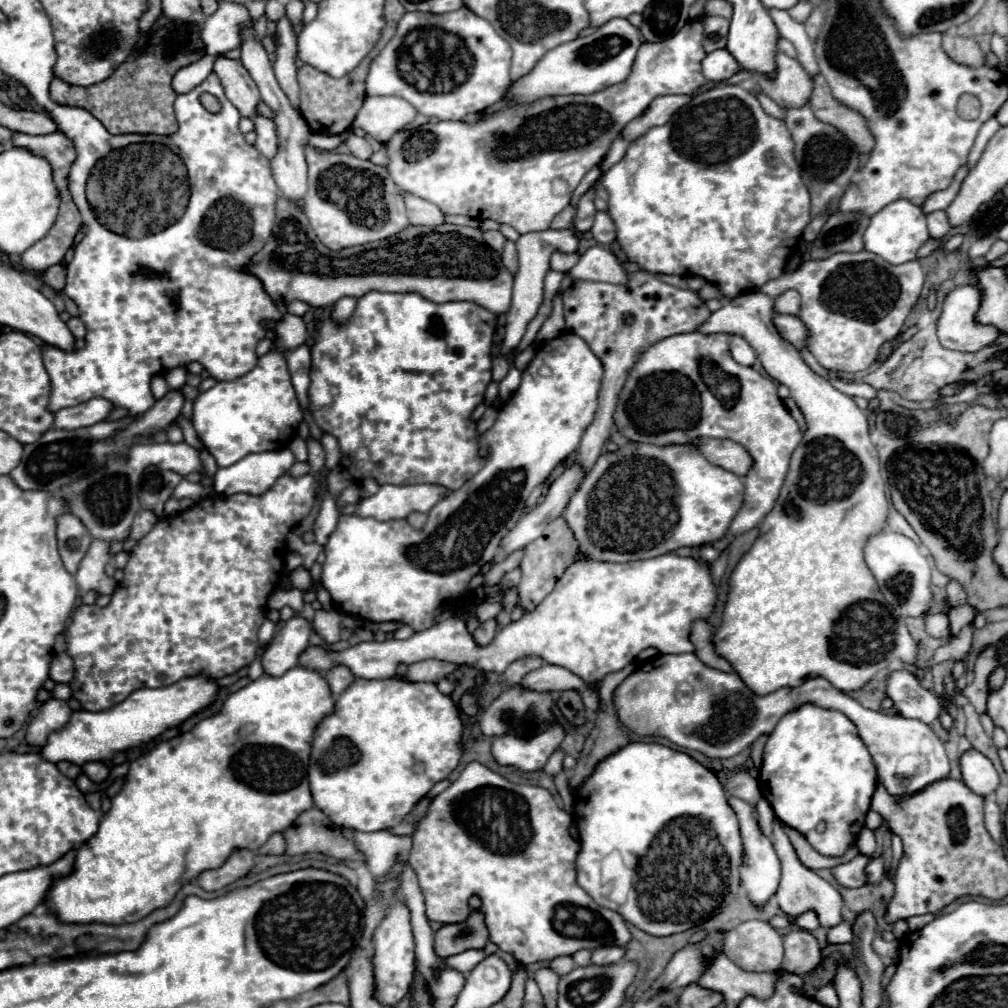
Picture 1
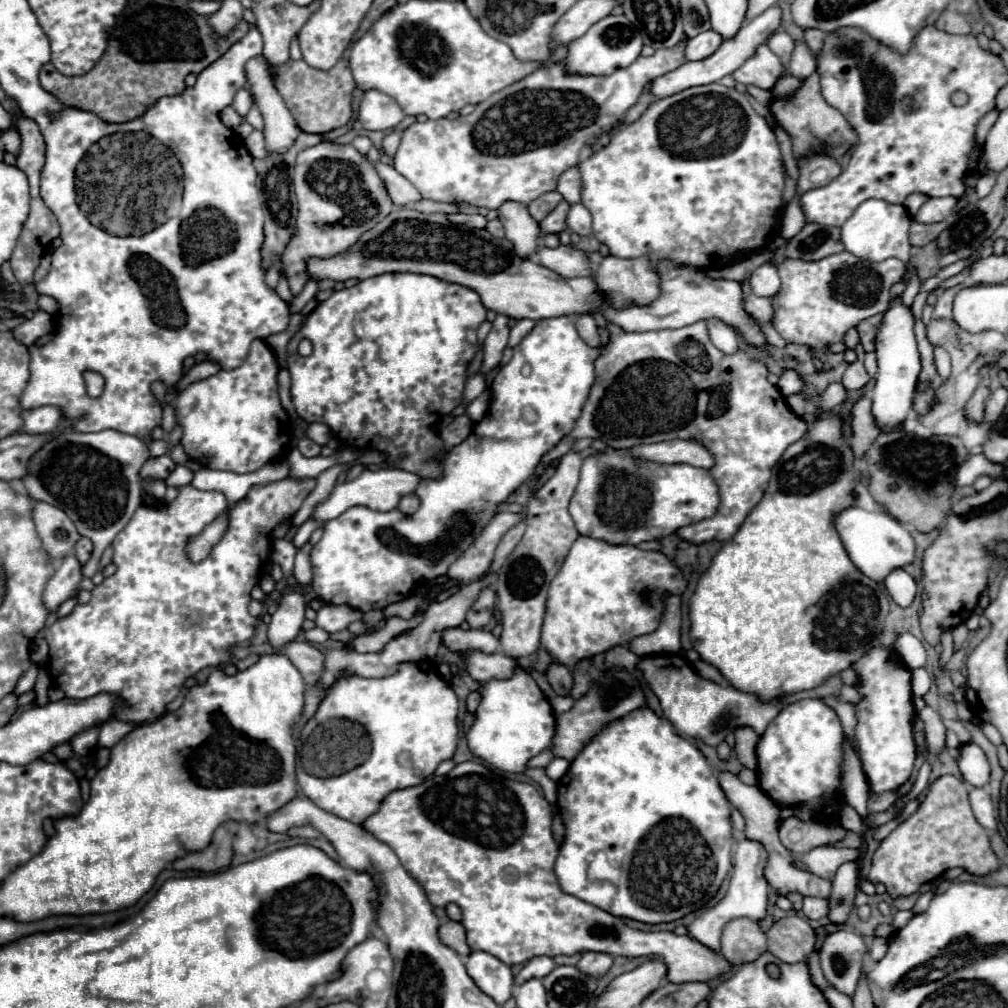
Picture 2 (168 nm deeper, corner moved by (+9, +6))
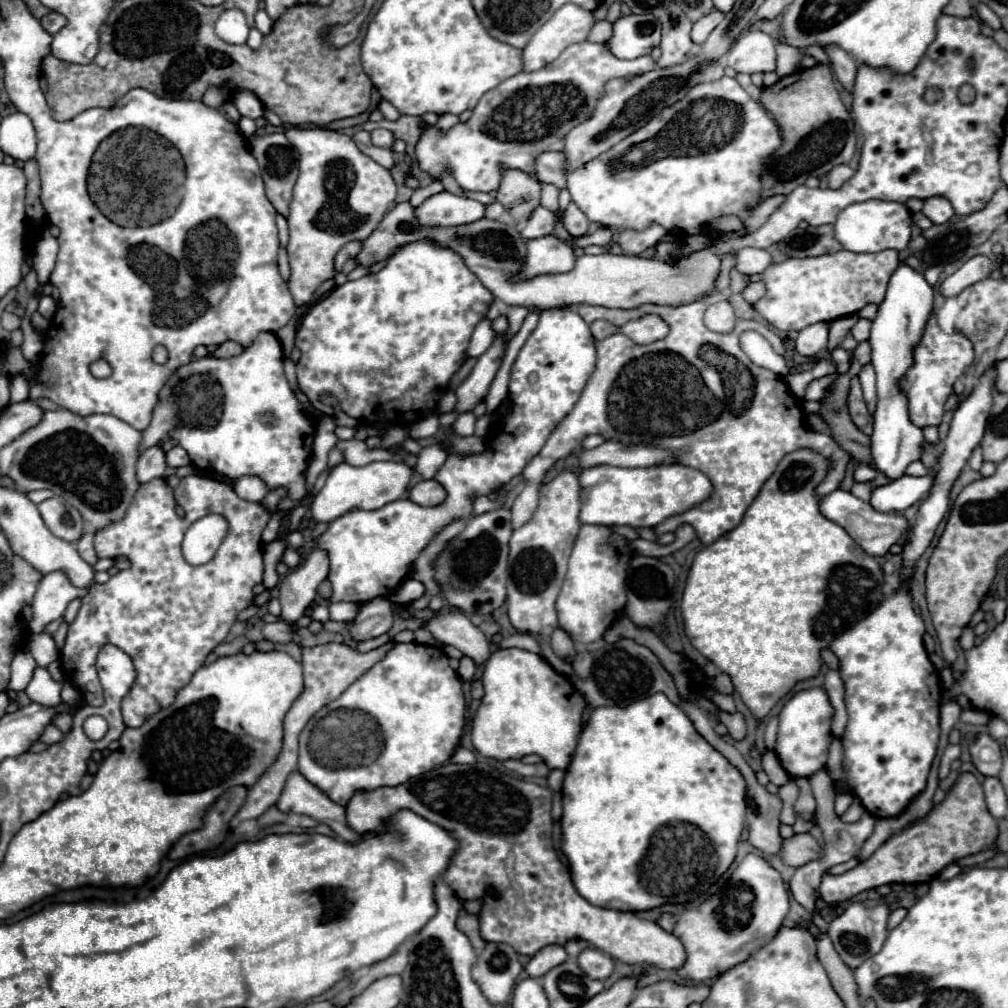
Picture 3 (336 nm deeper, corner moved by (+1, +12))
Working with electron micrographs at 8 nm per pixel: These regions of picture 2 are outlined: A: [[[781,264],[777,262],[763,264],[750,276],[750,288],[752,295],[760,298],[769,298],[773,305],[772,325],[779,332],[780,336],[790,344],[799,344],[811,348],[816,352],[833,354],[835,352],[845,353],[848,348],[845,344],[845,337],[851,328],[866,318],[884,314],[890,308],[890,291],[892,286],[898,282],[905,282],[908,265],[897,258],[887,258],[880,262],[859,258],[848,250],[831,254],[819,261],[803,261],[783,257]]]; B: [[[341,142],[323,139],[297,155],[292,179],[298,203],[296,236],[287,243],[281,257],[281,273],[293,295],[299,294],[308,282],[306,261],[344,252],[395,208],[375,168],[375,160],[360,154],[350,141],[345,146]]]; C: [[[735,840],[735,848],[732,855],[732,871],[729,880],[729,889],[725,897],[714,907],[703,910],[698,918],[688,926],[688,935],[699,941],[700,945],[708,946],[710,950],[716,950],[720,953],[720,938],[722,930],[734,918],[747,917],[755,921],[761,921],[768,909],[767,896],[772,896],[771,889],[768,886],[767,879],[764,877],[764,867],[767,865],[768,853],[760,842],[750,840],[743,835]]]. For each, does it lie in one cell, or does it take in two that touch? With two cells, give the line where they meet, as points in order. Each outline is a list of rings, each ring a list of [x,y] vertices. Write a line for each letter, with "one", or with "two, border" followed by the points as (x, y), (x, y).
A: two, border (777, 264), (776, 270), (780, 286), (769, 298)
B: one
C: one

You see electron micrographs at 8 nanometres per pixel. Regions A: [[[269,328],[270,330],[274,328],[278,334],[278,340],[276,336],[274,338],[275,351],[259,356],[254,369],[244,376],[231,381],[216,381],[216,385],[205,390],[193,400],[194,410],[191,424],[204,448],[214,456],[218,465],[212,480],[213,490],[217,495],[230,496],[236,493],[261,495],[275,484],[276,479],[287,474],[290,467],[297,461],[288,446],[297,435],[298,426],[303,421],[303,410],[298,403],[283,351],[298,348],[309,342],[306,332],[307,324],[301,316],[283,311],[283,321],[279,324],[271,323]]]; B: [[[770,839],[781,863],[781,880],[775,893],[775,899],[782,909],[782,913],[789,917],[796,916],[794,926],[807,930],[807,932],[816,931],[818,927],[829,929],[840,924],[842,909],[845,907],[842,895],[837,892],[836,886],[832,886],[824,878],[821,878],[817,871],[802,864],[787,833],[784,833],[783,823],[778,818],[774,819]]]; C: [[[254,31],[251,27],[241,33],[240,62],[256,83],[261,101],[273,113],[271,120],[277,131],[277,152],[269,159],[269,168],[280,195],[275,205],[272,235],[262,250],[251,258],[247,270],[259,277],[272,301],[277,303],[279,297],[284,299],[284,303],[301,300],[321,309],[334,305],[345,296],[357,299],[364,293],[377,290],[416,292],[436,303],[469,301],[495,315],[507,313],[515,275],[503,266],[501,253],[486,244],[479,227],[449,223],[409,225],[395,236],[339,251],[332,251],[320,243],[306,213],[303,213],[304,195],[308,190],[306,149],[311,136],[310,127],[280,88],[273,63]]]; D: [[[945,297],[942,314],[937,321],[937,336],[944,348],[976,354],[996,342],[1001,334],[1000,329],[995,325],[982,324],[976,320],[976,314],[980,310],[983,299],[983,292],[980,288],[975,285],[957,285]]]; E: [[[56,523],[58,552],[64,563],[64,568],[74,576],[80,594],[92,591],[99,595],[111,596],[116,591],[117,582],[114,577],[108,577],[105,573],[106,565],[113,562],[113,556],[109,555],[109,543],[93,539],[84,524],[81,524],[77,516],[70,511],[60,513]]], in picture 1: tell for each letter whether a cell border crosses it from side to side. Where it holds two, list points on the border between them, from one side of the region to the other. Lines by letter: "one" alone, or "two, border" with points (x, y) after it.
A: two, border (287, 449), (254, 452), (229, 465), (218, 467)
B: two, border (796, 916), (807, 909), (811, 909), (817, 916), (821, 926)
C: two, border (280, 194), (295, 201), (302, 207)
D: one
E: two, border (93, 539), (79, 561), (73, 575)

